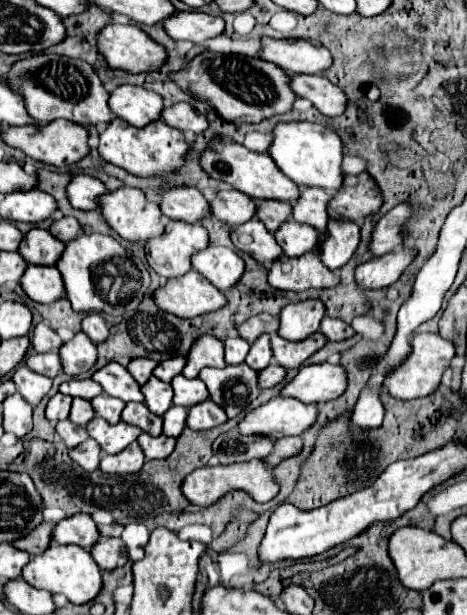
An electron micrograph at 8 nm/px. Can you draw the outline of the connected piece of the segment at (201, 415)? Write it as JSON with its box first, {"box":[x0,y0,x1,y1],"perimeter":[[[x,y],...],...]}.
{"box":[188,400,228,430],"perimeter":[[[206,400],[204,404],[196,404],[196,408],[190,408],[188,414],[188,428],[190,430],[210,430],[228,420],[226,412],[214,404],[212,400]]]}

